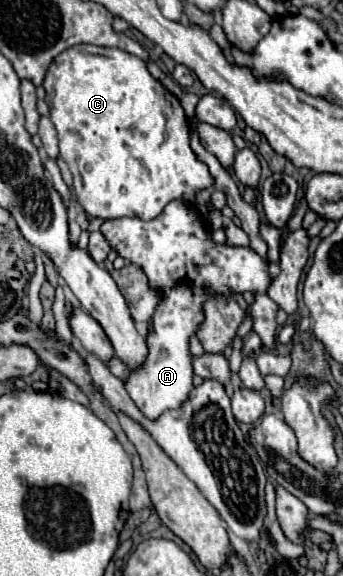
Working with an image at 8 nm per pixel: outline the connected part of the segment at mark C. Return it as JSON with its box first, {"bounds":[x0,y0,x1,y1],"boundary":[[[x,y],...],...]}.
{"bounds":[44,45,212,219],"boundary":[[[76,45],[62,51],[48,67],[44,77],[50,119],[58,131],[60,157],[74,175],[74,193],[90,217],[154,219],[166,203],[184,199],[196,203],[196,191],[212,187],[208,167],[190,149],[190,131],[180,101],[156,81],[146,63],[122,49],[96,45]]]}

